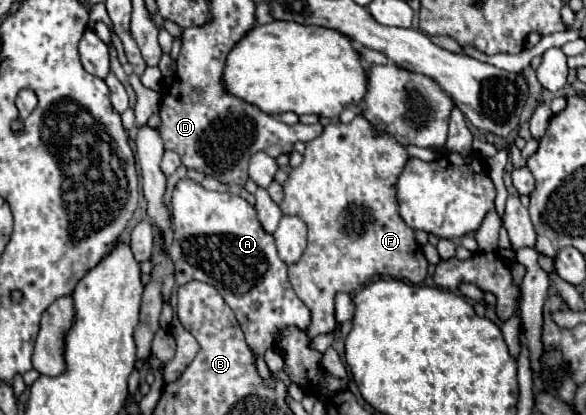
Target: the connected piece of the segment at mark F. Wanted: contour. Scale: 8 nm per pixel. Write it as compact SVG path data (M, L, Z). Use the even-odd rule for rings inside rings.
M357 115L349 125L345 125L345 123L329 123L329 125L325 125L325 127L323 127L323 133L321 133L319 137L307 141L307 149L305 149L305 153L303 153L303 163L301 163L299 167L291 169L287 181L283 183L283 191L285 191L285 197L283 197L283 203L281 203L283 213L285 213L285 215L297 215L297 217L301 217L301 219L307 223L307 227L309 227L307 249L303 251L303 255L301 255L301 259L299 259L297 263L289 265L289 281L291 281L293 289L295 289L297 297L299 297L299 299L309 307L309 311L311 311L311 325L309 325L309 329L307 329L311 337L317 337L317 335L321 335L321 333L329 333L329 331L333 331L333 329L337 327L337 321L335 321L335 295L337 295L337 293L341 293L341 291L345 291L345 293L353 293L353 291L355 291L355 293L357 293L357 291L359 291L363 285L367 285L371 279L383 277L383 275L399 277L399 279L403 279L403 281L415 283L415 285L419 285L419 283L425 279L425 275L427 275L427 265L429 265L429 263L427 263L427 259L425 259L425 255L423 255L419 243L415 241L415 231L413 231L411 227L407 227L407 223L401 219L401 215L399 215L399 203L397 203L397 179L399 179L399 175L401 175L401 171L403 171L407 159L409 159L409 155L407 155L405 147L399 145L393 135L389 135L387 131L379 131L379 129L377 129L373 123L369 123L363 115Z

